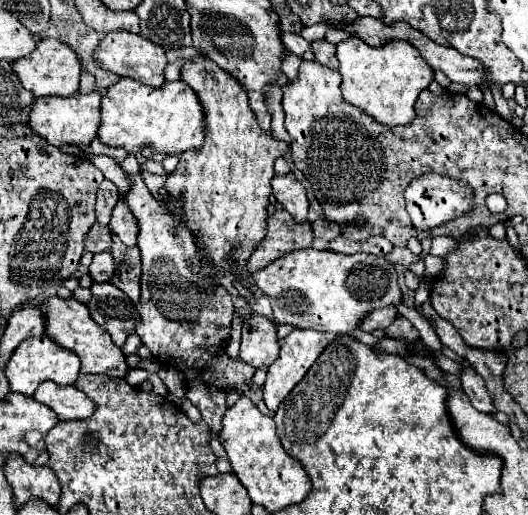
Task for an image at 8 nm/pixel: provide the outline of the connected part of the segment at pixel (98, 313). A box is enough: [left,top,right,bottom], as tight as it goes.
[88,282,140,346]

